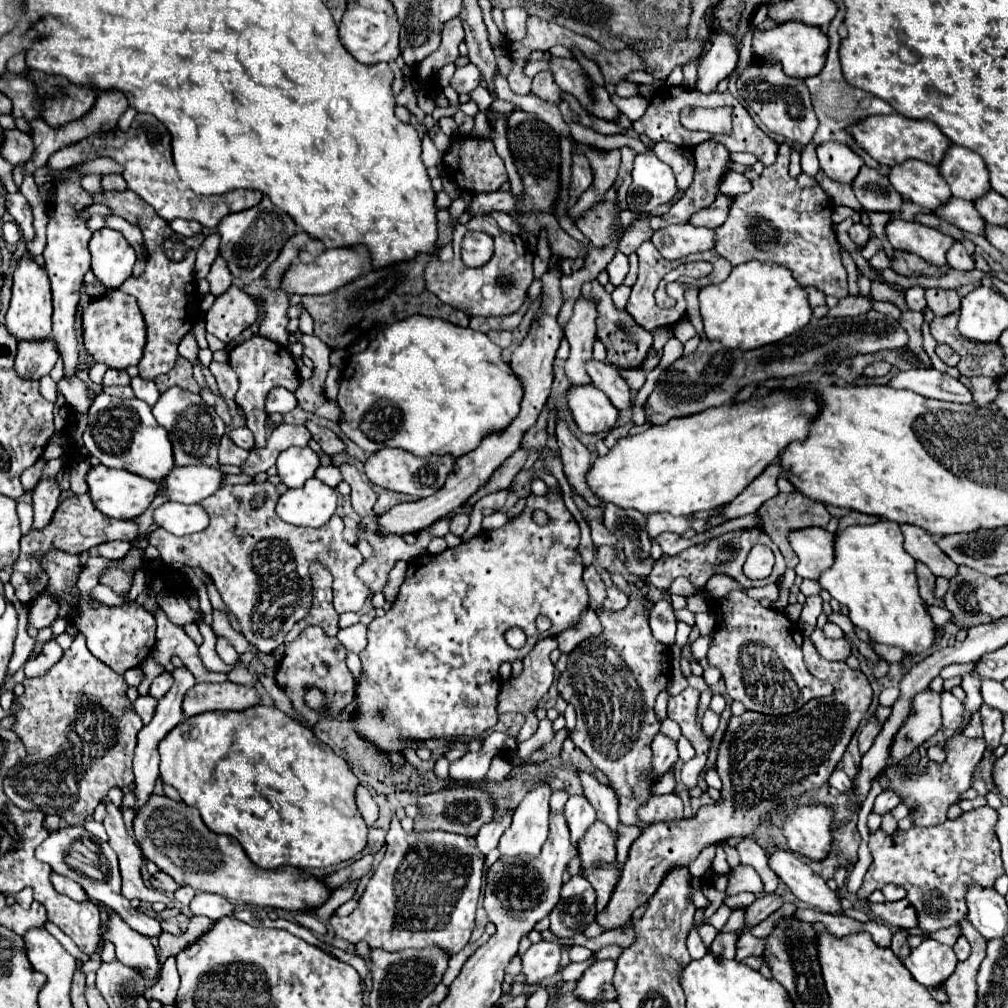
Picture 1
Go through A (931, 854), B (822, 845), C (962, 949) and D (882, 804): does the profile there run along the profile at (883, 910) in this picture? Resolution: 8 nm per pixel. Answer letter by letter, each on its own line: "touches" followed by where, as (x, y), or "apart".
A: touches (914, 910)
B: apart
C: apart
D: apart

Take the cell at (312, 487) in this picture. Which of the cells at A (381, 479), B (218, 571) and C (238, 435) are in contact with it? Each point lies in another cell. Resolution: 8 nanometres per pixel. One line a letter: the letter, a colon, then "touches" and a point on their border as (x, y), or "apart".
A: apart
B: touches (296, 525)
C: apart

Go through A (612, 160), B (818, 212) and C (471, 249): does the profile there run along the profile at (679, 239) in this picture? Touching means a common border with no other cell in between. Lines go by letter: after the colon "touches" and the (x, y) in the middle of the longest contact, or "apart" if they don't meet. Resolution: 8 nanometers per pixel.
A: apart
B: touches (715, 239)
C: apart

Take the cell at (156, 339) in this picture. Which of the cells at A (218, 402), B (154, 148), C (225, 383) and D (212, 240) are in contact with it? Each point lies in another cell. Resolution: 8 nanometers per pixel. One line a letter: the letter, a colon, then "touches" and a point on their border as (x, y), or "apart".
A: apart
B: touches (148, 204)
C: apart
D: touches (195, 257)

